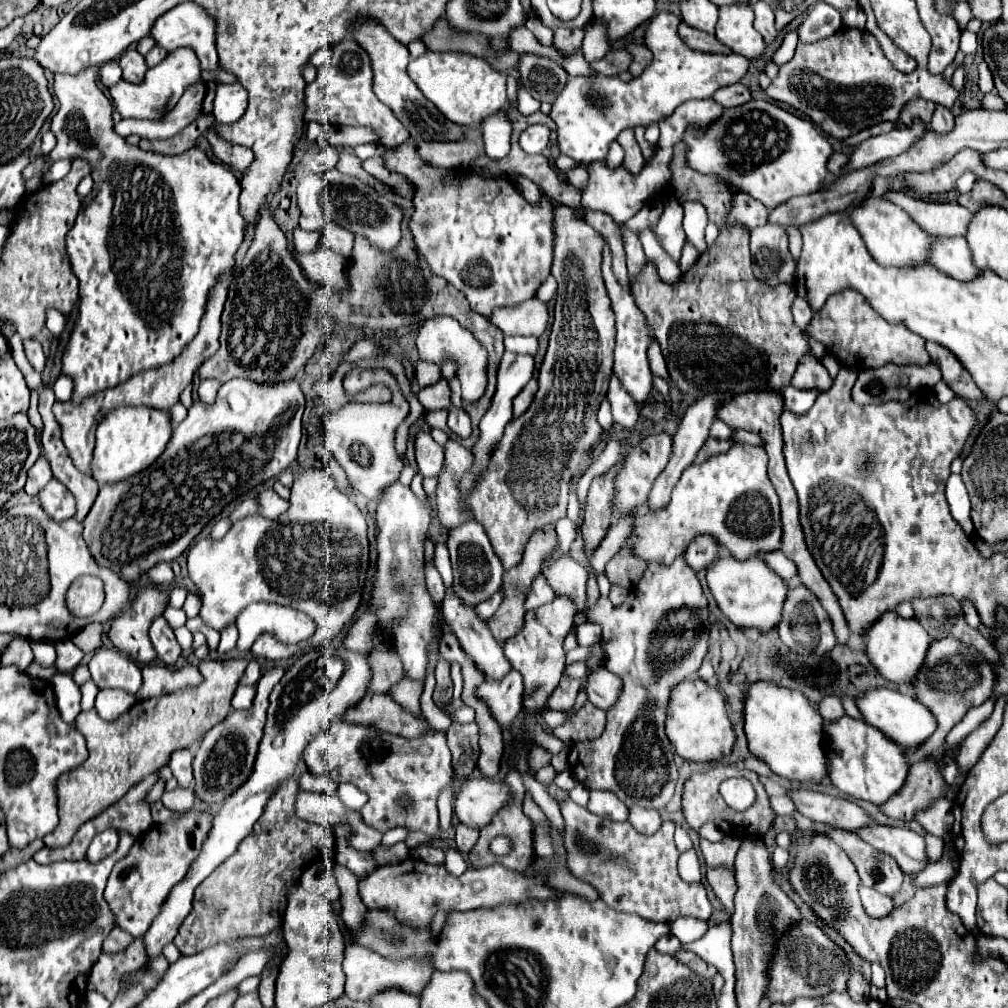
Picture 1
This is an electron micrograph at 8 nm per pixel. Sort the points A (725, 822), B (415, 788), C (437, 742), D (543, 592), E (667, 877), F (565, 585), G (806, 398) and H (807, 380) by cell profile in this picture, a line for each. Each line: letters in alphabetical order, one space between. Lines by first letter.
A
B C
D
E
F
G
H

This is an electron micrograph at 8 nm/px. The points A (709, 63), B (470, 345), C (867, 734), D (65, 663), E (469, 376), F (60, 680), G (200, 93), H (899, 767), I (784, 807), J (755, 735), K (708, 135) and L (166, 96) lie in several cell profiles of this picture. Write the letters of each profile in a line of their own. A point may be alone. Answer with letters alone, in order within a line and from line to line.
A
B E
C H
D
F
G
I
J
K
L

